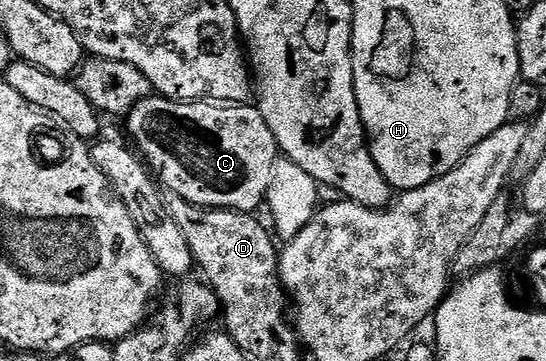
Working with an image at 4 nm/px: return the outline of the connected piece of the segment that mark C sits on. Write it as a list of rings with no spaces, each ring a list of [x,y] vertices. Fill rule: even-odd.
[[[154,96],[140,102],[139,105],[127,115],[127,123],[129,122],[129,134],[134,138],[136,149],[140,155],[148,162],[152,173],[163,183],[164,189],[170,190],[173,194],[178,194],[185,202],[190,202],[191,205],[197,206],[193,208],[204,208],[207,210],[238,210],[244,214],[260,211],[263,203],[269,197],[269,185],[273,179],[273,169],[279,157],[277,149],[277,141],[271,132],[271,128],[267,128],[267,120],[263,120],[260,109],[253,104],[218,104],[215,102],[176,102],[170,98]]]

